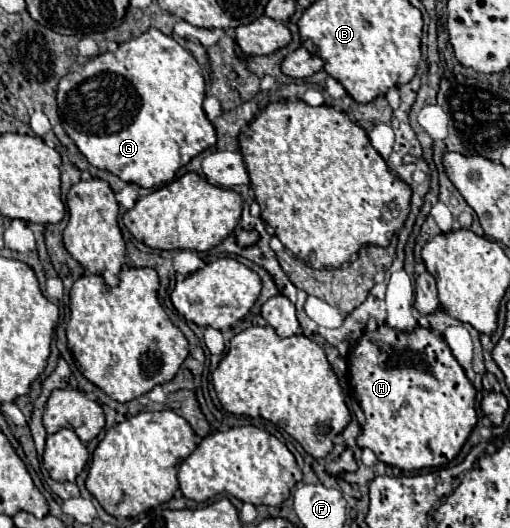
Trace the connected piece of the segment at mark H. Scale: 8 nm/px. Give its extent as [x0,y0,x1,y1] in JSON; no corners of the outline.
[350,325,476,471]

